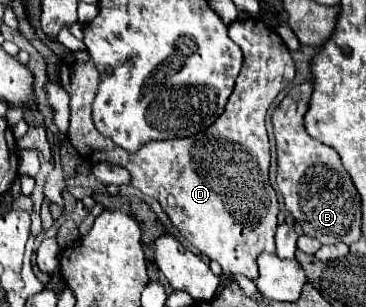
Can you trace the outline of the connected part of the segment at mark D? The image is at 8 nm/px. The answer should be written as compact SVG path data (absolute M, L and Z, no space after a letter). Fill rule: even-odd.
M248 17L242 21L234 21L230 25L230 39L238 43L238 47L242 49L244 61L224 113L214 121L212 127L208 127L206 131L194 137L174 139L174 141L150 141L142 145L136 153L124 151L114 141L94 131L90 119L90 103L94 99L94 89L98 89L98 73L86 51L74 51L60 59L60 85L70 95L68 139L72 147L82 155L82 159L92 165L110 163L126 169L132 177L130 185L142 191L144 195L160 201L172 225L186 237L190 245L194 245L206 257L218 261L224 273L242 273L254 281L258 277L256 257L260 253L274 253L274 233L276 233L276 215L278 215L276 193L268 181L270 145L264 127L264 117L274 97L284 87L288 87L290 81L294 79L294 61L290 57L288 47L278 37L278 33L272 27L268 27L262 19Z

